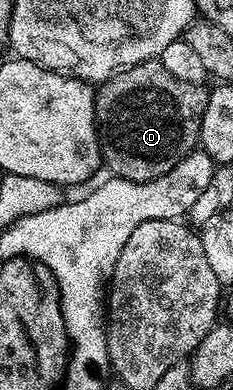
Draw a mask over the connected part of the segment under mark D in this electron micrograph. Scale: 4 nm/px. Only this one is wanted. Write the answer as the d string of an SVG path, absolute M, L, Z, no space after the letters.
M148 59L145 63L129 67L100 84L95 91L97 141L101 145L104 166L109 166L108 174L136 183L151 183L166 175L180 159L198 146L201 118L208 96L209 91L202 84L179 81L179 77L167 73L157 59Z

